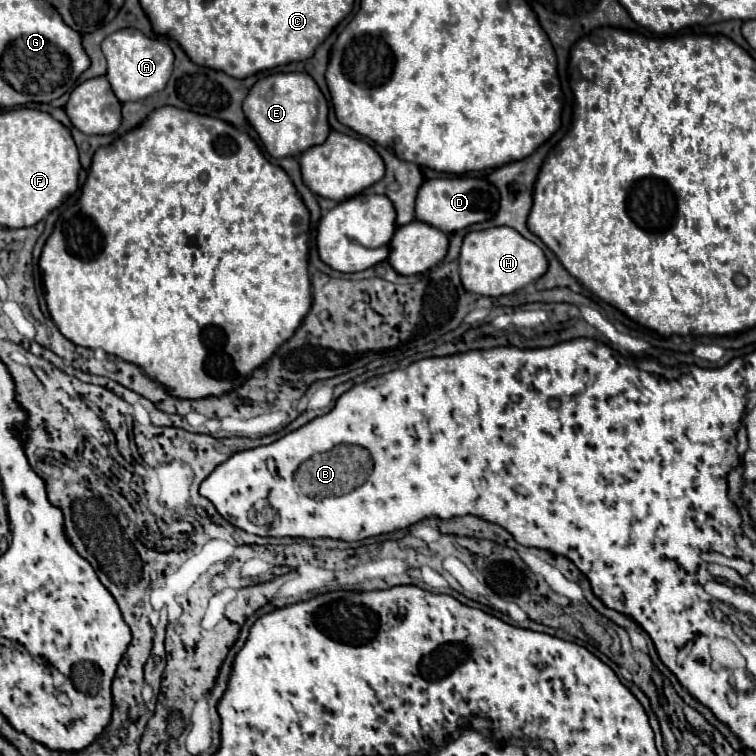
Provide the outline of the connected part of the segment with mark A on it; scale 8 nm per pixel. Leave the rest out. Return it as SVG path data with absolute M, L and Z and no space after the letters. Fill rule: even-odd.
M124 28L124 30L118 30L110 36L106 36L102 42L102 52L108 60L106 78L110 80L110 86L116 94L116 98L120 98L120 102L144 100L150 94L164 90L164 86L172 74L172 66L174 66L172 48L158 38L144 36L136 28Z

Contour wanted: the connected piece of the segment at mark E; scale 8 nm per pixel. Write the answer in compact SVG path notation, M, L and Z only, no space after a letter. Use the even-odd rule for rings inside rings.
M278 72L260 78L246 96L242 110L274 158L300 156L308 148L324 144L330 134L328 102L316 82L304 72Z

